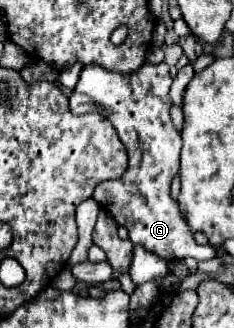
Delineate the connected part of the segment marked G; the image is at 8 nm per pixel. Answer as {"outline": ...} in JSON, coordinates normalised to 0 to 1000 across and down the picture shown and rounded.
{"outline":[[[705,189],[611,195],[560,226],[474,220],[440,201],[372,195],[295,311],[312,348],[415,341],[466,354],[466,372],[491,384],[551,470],[543,524],[500,549],[432,555],[397,585],[397,610],[457,640],[509,689],[551,701],[551,732],[568,744],[611,750],[714,799],[795,784],[859,799],[919,787],[927,768],[897,747],[833,744],[825,720],[808,720],[808,689],[782,677],[756,616],[739,616],[722,598],[731,555],[765,524],[774,457],[774,409],[748,396],[722,360],[731,250],[739,238],[722,232],[722,201]]]}

